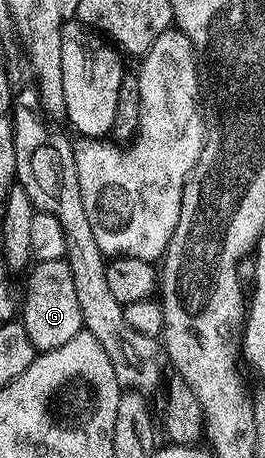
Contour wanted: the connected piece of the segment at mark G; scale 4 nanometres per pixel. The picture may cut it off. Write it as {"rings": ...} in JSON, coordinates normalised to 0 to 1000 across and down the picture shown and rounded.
{"rings":[[[140,568],[94,607],[94,648],[72,655],[72,697],[143,771],[208,764],[313,723],[298,648],[283,644],[283,607],[268,607],[249,568]]]}

